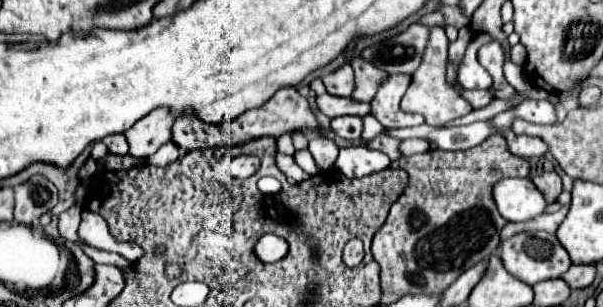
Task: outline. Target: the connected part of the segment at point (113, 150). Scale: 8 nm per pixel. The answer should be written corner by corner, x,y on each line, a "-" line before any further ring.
123,134
107,136
107,138
103,138
101,142
107,146
109,154
115,154
115,156
125,156
125,154
127,154
127,148
129,148
129,146
127,146
127,140
125,140

